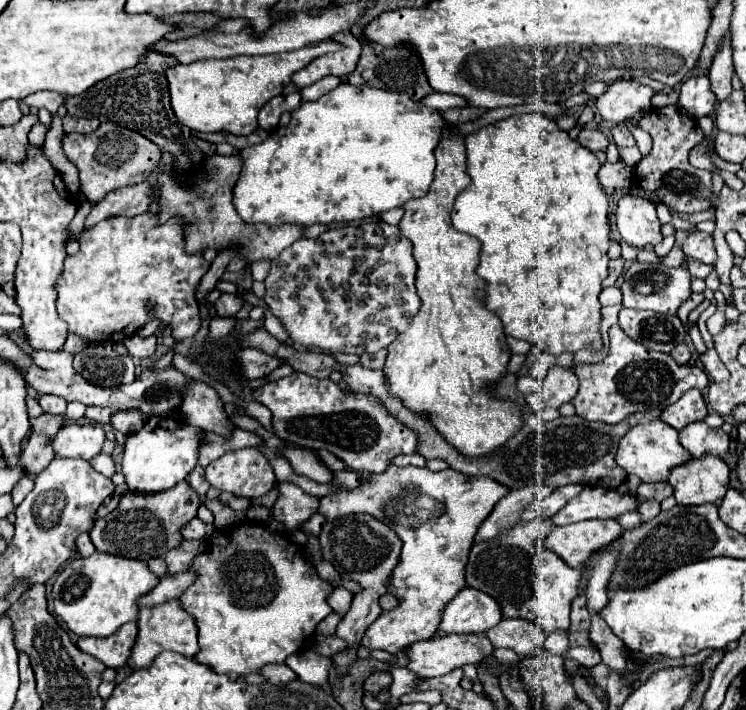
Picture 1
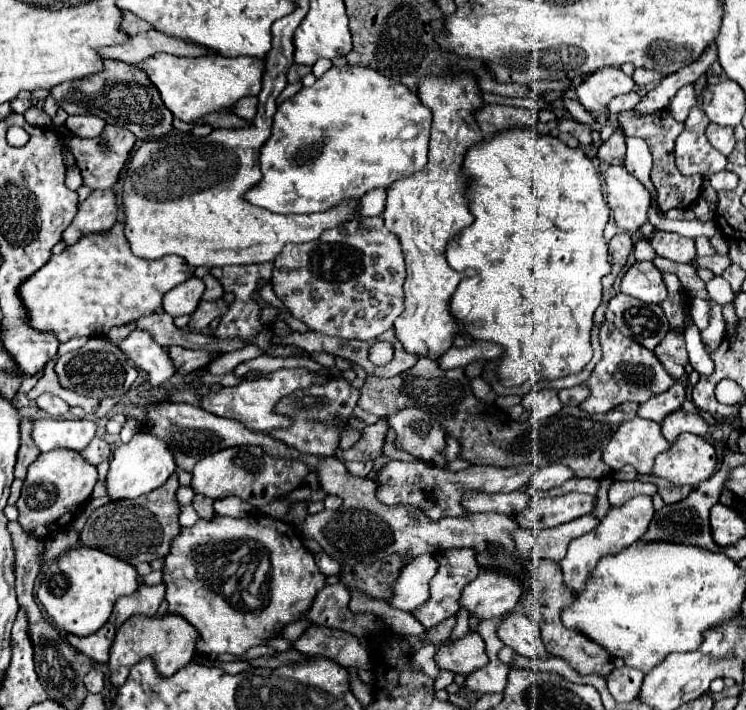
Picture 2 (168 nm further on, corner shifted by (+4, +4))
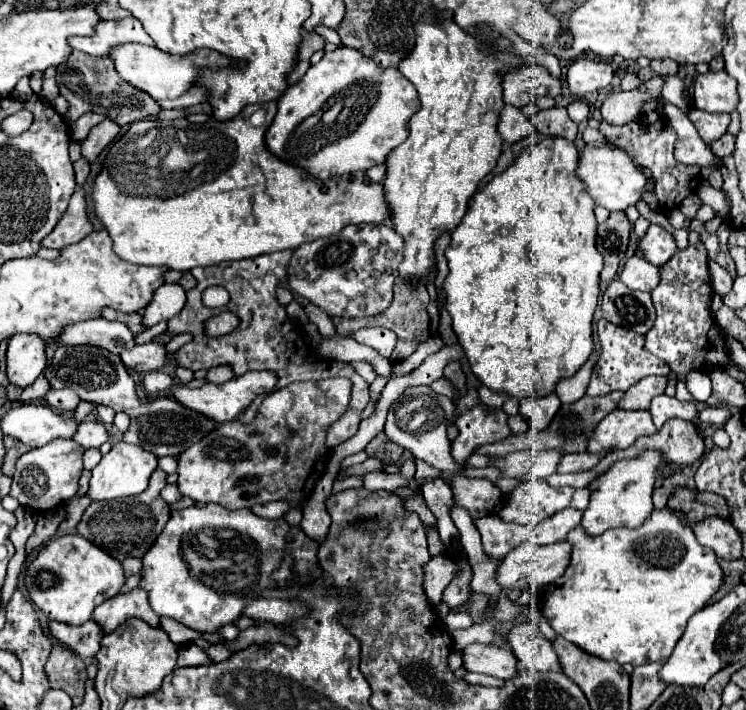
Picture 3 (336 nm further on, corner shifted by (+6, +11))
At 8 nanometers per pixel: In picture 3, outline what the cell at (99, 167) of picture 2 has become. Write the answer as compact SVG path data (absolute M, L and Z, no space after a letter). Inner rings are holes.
M104 120L98 126L94 126L88 134L88 138L82 142L82 156L90 162L98 158L98 154L118 136L120 126L116 126L112 120Z

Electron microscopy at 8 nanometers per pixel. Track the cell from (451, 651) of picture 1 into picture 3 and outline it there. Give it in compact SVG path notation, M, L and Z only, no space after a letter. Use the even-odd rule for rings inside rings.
M470 644L464 648L464 666L468 672L488 674L500 680L510 680L518 674L516 656L506 648Z

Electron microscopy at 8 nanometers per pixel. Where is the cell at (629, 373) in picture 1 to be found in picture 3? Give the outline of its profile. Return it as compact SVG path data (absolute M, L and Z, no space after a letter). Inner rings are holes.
M604 318L598 320L596 334L598 334L602 350L600 350L598 362L594 364L594 370L592 370L592 378L590 378L590 384L586 390L588 396L602 396L602 394L608 394L614 390L626 392L630 386L634 386L644 376L668 376L670 374L670 368L660 358L656 358L654 354L644 350L642 334L616 326L616 324L610 324Z

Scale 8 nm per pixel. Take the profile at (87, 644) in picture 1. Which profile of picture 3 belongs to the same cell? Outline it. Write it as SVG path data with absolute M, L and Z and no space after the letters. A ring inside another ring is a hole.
M88 620L86 624L72 626L62 622L50 622L50 634L68 650L78 654L80 658L94 658L100 650L102 630Z

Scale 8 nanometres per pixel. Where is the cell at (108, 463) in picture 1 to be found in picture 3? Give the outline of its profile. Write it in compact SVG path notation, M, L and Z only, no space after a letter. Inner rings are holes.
M80 422L76 434L72 436L82 448L100 448L108 440L108 430L100 422Z

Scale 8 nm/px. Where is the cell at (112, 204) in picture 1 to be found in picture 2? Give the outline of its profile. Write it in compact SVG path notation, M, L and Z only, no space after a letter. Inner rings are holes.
M96 189L88 195L88 199L84 203L80 203L74 221L68 225L62 239L68 245L74 245L86 233L110 229L116 221L118 221L116 193L112 189L108 189L108 191Z

